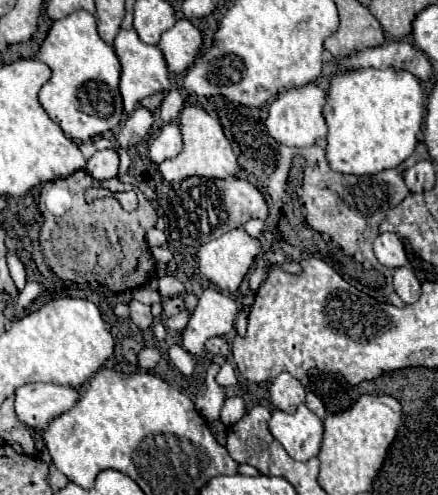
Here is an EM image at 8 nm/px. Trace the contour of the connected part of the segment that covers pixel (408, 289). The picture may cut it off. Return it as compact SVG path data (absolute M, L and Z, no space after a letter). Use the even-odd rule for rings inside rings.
M405 266L397 268L393 274L393 286L405 304L413 304L419 300L421 284L419 284L419 280L411 268L405 268Z

